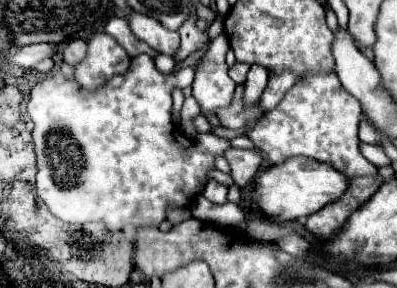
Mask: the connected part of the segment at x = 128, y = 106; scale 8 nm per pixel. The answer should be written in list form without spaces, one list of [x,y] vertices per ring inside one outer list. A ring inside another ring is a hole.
[[[137,55],[125,73],[111,77],[95,91],[83,89],[75,79],[65,79],[63,75],[35,83],[29,91],[27,113],[35,125],[31,137],[37,155],[37,195],[49,211],[63,223],[101,221],[109,231],[123,231],[127,225],[159,227],[171,205],[191,205],[207,185],[209,173],[215,171],[215,157],[223,157],[231,149],[225,137],[213,133],[185,135],[171,121],[171,91],[173,87],[187,87],[191,81],[193,67],[163,75],[149,55]]]

